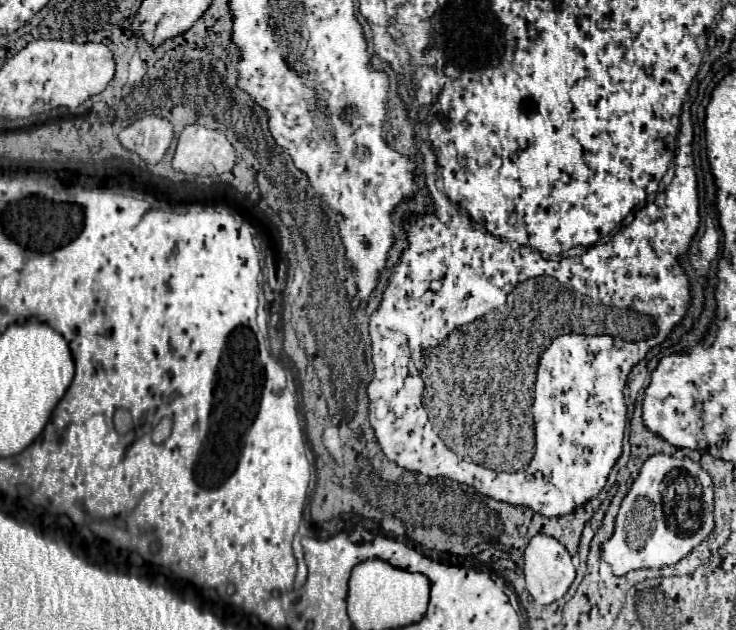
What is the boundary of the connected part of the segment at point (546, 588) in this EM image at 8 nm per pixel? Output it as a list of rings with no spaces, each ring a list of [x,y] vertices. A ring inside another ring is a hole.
[[[534,536],[524,552],[524,578],[526,590],[534,598],[536,604],[554,604],[554,598],[560,600],[576,578],[576,568],[572,564],[572,556],[568,550],[552,536]]]

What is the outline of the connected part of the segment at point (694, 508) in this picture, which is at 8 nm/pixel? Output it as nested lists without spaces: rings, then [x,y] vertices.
[[[666,454],[650,456],[644,462],[630,492],[622,500],[622,506],[616,518],[614,536],[604,544],[602,560],[612,566],[612,572],[616,576],[622,576],[638,568],[664,568],[664,566],[676,564],[712,532],[714,528],[712,494],[714,494],[712,478],[700,464],[688,458],[674,458]]]

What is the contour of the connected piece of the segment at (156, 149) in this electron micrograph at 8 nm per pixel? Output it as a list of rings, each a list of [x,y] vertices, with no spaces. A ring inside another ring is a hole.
[[[152,114],[132,122],[118,134],[118,138],[122,146],[140,154],[140,158],[144,158],[146,162],[156,164],[168,150],[174,138],[174,128],[166,118]]]

